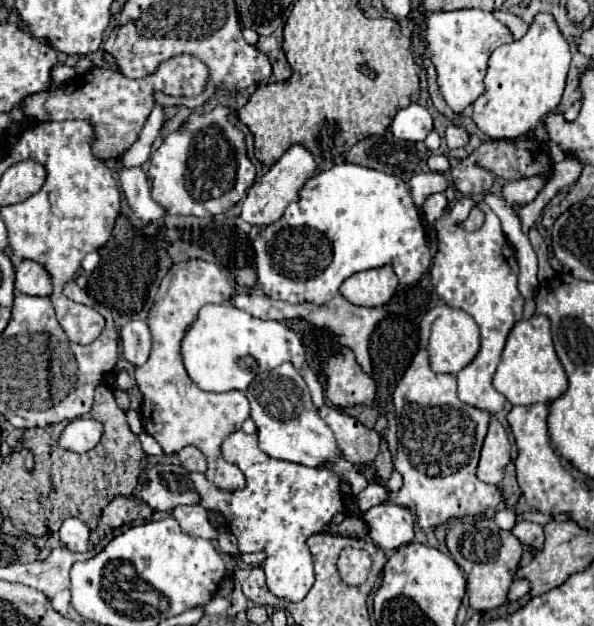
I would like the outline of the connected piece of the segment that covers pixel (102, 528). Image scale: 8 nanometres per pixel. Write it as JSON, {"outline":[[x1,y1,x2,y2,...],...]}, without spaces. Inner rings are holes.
{"outline":[[116,496,110,504,106,504,106,508,102,510,100,522,96,526,96,530,90,532,90,544,98,544,104,534,110,534,114,528,120,528,126,522,132,522,136,518,150,518,152,508,148,504,144,504,142,498,136,496]]}

